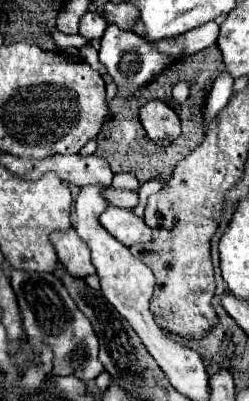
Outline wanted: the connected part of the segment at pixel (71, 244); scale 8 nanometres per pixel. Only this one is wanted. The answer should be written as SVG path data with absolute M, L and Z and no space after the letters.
M73 228L67 232L53 232L51 244L55 246L59 262L73 278L85 278L89 274L95 274L95 266L91 264L89 248L75 234Z

